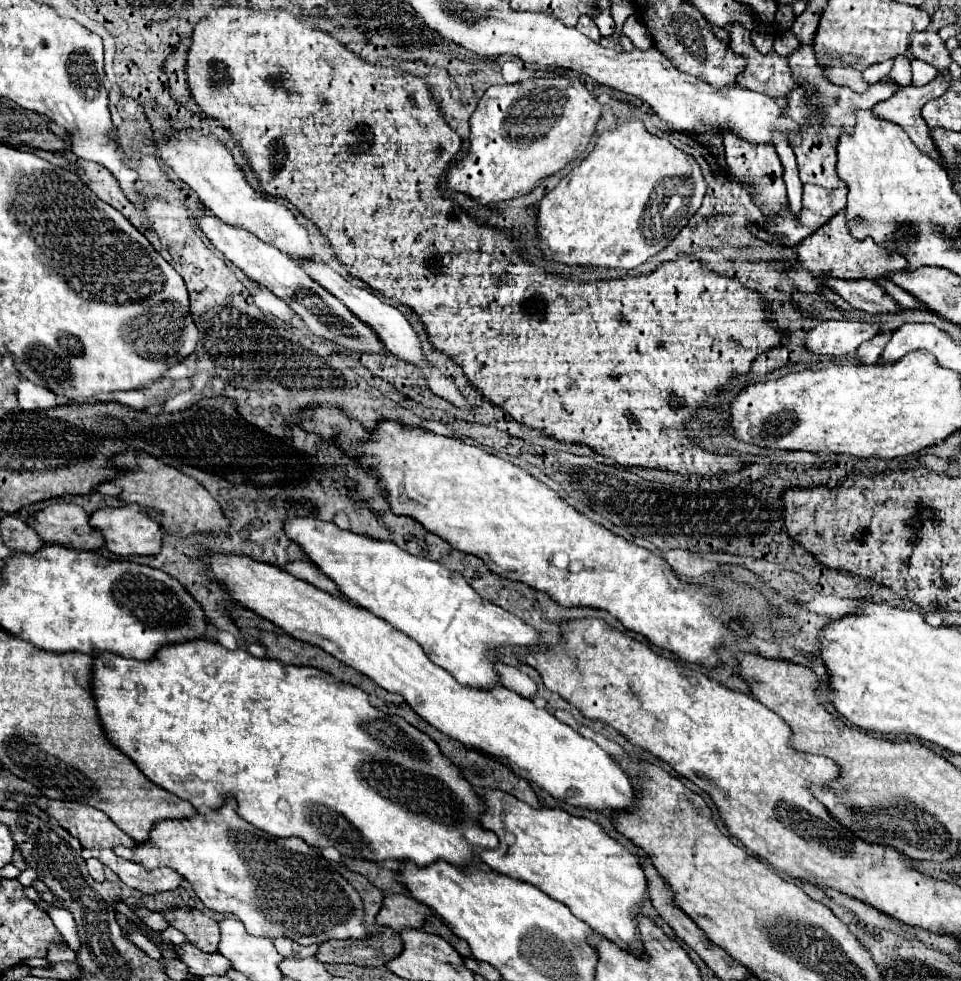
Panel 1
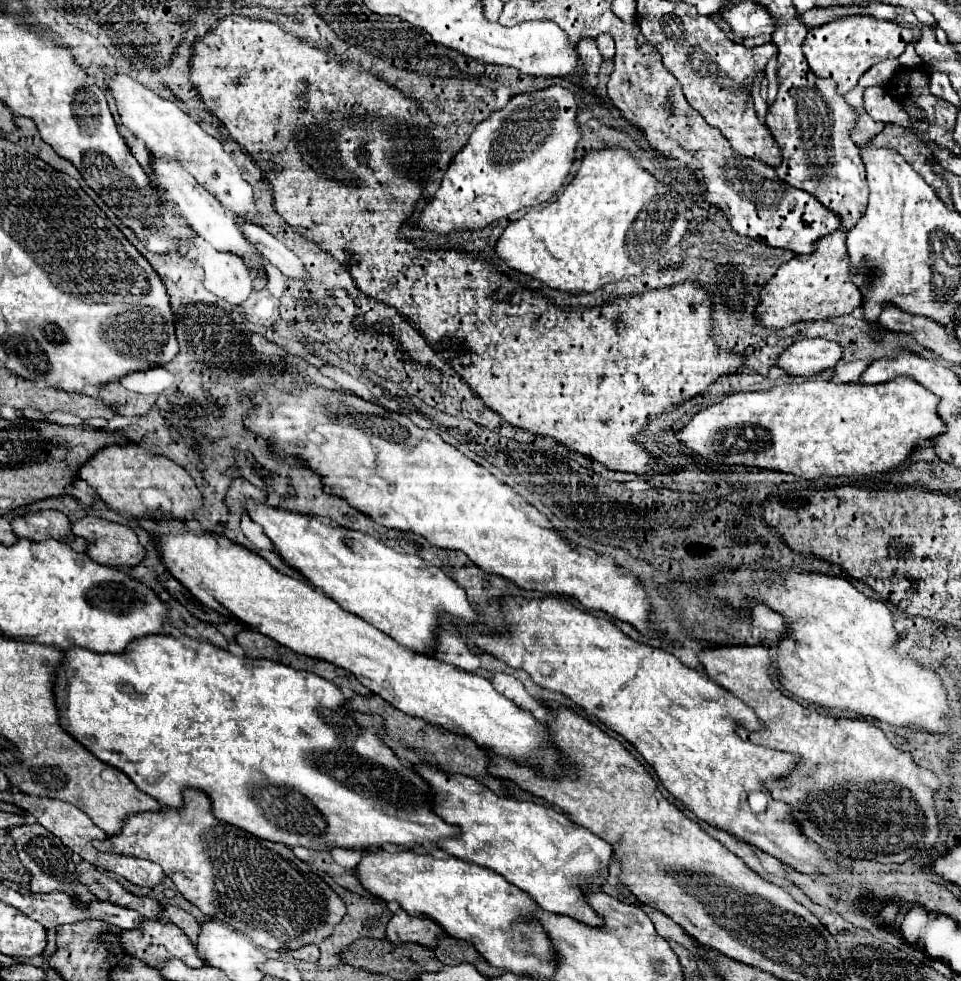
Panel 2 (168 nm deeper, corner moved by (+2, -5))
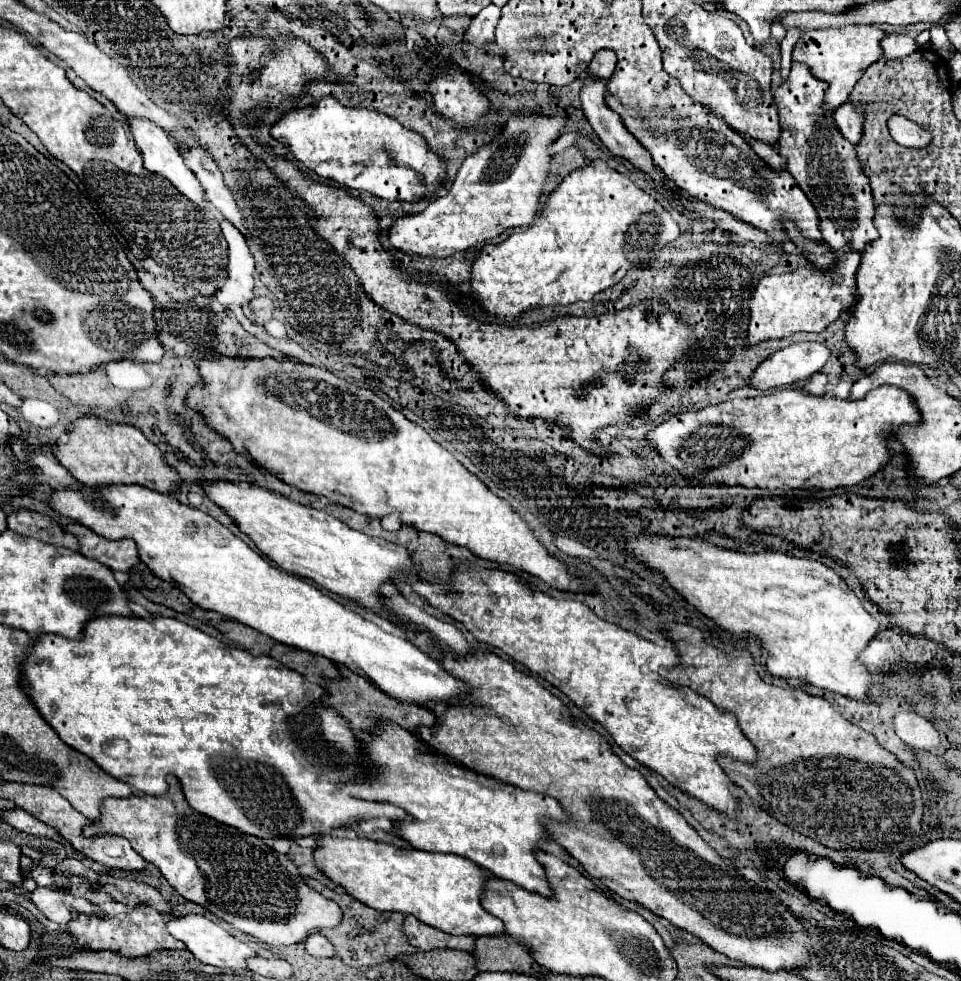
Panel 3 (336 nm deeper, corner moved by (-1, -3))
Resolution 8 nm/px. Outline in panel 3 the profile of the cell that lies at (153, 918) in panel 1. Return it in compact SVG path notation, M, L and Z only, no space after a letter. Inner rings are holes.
M36 888L32 892L32 902L38 906L38 910L52 922L58 922L60 926L70 922L70 912L84 912L84 914L98 914L100 910L84 900L84 898L74 898L64 890L56 890L56 888Z

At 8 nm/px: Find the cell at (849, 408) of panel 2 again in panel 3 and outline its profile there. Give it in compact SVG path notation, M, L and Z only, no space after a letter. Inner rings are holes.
M880 386L880 388L872 390L866 398L856 400L856 402L854 400L838 400L832 396L810 396L810 394L804 394L802 390L796 390L796 388L778 388L778 390L764 394L764 396L758 396L758 398L736 398L736 400L728 400L722 404L706 406L696 412L676 414L672 418L668 418L666 422L658 424L654 430L650 430L646 434L646 440L690 484L728 484L728 486L740 484L746 488L768 488L768 490L776 490L776 488L784 488L784 490L788 490L788 488L834 490L840 486L854 486L854 484L866 480L868 476L874 476L878 470L882 470L890 458L888 448L886 448L886 440L890 438L890 430L900 424L918 424L918 422L920 422L920 412L918 412L914 400L904 390L900 390L896 386Z

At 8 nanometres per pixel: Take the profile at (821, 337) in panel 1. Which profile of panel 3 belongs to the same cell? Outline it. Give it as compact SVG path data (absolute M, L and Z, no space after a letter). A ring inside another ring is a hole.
M798 342L768 356L750 376L750 386L772 390L808 380L828 360L830 350L818 342Z

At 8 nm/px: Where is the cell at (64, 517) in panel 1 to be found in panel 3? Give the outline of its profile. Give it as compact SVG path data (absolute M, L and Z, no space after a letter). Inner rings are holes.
M26 510L10 512L8 514L8 528L18 532L18 534L48 542L48 544L78 550L76 536L64 532L54 520L50 520L48 516L40 516L36 512L26 512Z

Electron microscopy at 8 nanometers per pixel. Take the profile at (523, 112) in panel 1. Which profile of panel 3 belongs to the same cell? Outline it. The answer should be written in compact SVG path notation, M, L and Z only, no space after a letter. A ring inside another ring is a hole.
M536 114L510 116L508 126L490 144L482 146L476 154L464 160L446 196L432 200L426 206L426 210L416 216L412 214L412 216L404 216L392 222L390 232L388 232L390 244L396 250L402 250L406 254L416 254L422 258L448 258L460 250L468 250L470 246L492 240L508 228L530 226L540 208L540 190L546 182L550 164L552 164L552 156L548 154L548 148L560 136L562 128L564 128L564 116L556 116L556 118L548 118L548 116L538 118Z

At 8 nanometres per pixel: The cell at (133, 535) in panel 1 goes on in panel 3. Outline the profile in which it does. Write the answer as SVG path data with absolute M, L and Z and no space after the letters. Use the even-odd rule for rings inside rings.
M76 522L68 524L64 530L78 538L78 542L80 542L78 552L82 556L98 560L100 564L108 566L112 572L128 572L130 568L134 568L140 562L136 542L132 542L132 540L112 542Z

